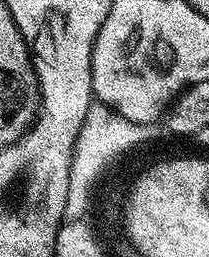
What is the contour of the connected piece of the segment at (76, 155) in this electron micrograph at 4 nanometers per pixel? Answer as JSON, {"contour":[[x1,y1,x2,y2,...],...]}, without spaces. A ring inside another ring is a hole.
{"contour":[[103,102,91,103,85,120,78,130,73,143,67,178,67,194,63,215,68,218,82,218,91,205,92,191,103,172,109,167,108,161,138,145,158,139,164,134,163,125,157,122,132,121,120,116]]}

